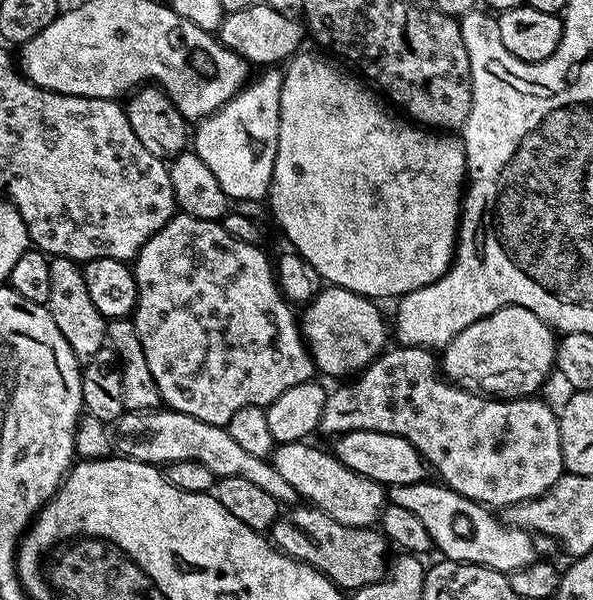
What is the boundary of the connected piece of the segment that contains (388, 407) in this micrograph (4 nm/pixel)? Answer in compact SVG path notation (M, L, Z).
M389 348L355 379L337 384L340 386L329 392L319 432L339 435L354 431L378 431L398 435L420 452L431 472L433 469L443 484L458 491L458 495L466 495L466 499L478 501L481 505L521 505L550 491L566 472L557 410L539 401L536 395L501 399L496 395L471 393L445 376L441 362L438 357L436 362L436 357L437 354L431 349Z

